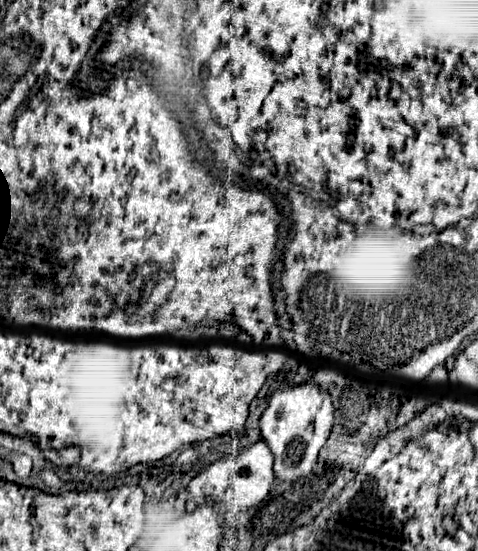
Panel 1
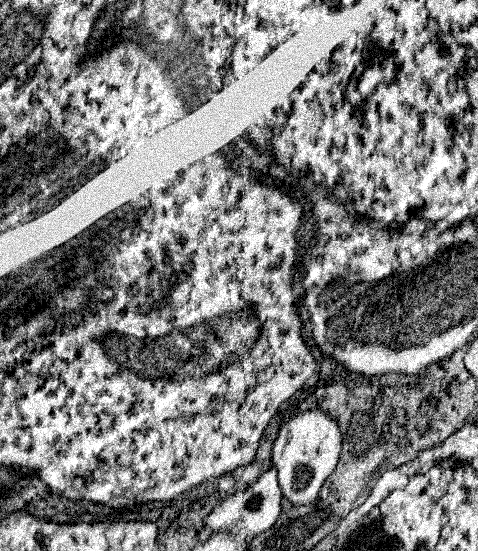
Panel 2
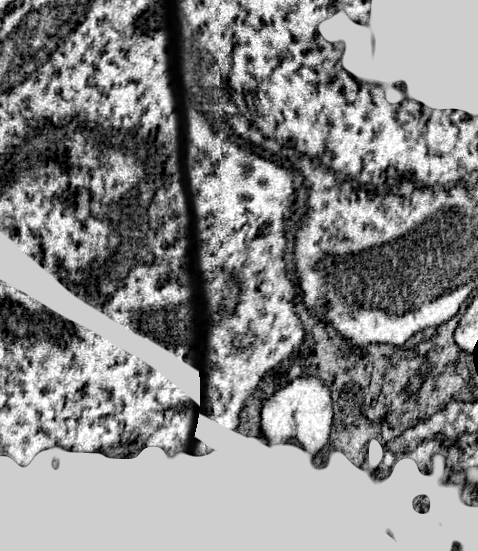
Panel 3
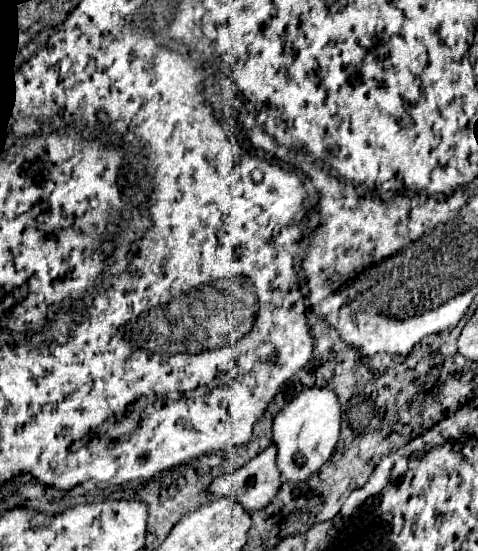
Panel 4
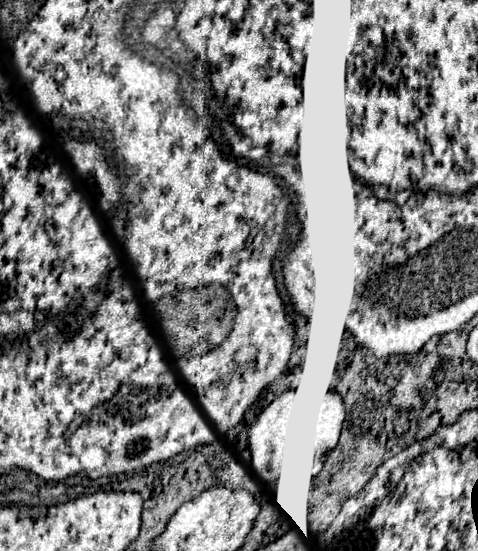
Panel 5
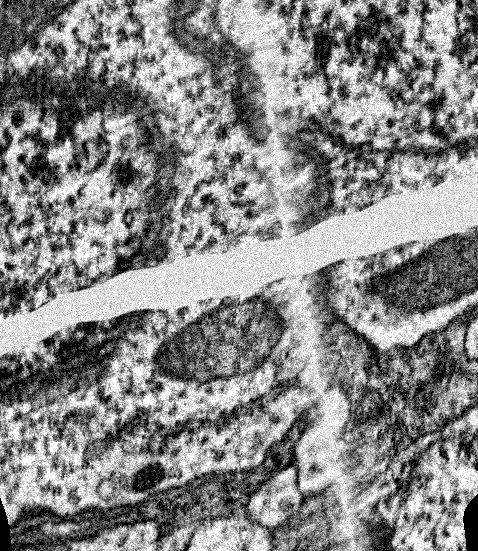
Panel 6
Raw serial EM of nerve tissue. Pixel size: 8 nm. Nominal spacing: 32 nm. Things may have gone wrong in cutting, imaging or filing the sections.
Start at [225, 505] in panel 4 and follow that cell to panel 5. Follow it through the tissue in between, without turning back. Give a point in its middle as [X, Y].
[209, 529]

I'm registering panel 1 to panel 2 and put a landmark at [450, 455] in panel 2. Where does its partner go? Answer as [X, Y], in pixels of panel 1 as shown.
[447, 413]

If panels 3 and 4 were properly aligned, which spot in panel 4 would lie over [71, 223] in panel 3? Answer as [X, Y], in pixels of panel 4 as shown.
[45, 239]

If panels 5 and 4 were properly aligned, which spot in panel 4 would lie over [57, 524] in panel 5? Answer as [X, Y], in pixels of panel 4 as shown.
[64, 533]

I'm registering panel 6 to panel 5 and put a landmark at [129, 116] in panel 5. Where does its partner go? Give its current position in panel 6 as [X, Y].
[163, 104]

